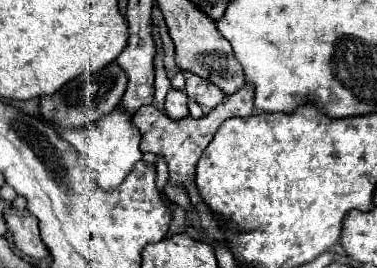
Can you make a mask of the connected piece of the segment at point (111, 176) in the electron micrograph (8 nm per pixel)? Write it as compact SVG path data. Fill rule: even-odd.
M114 109L110 115L102 117L98 123L88 125L86 129L60 131L56 127L56 131L60 133L62 139L66 139L70 145L76 147L76 151L80 153L80 163L86 165L88 177L92 177L98 183L98 187L102 187L104 191L118 189L122 181L132 173L134 165L142 161L138 129L130 123L130 117L120 109Z

